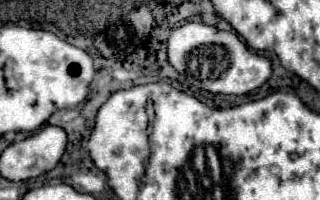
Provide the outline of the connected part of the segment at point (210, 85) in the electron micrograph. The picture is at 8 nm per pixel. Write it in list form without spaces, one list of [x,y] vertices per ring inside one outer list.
[[[197,21],[183,23],[171,31],[167,39],[167,59],[179,75],[185,75],[189,83],[209,93],[245,95],[259,89],[271,77],[269,59],[249,51],[233,31],[219,31]]]

